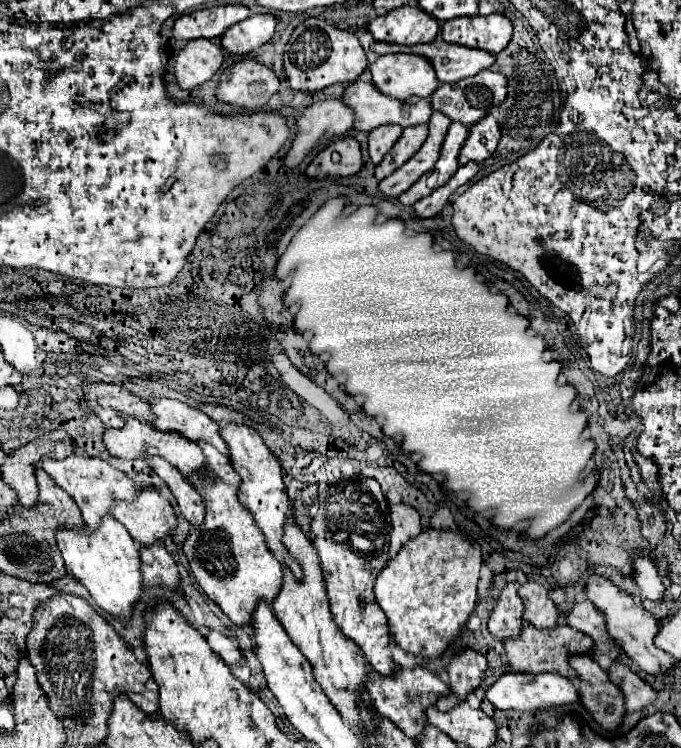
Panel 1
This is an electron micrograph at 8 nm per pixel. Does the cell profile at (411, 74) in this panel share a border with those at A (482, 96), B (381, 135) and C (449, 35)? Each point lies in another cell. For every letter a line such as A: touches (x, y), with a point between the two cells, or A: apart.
A: touches (434, 91)
B: apart
C: apart

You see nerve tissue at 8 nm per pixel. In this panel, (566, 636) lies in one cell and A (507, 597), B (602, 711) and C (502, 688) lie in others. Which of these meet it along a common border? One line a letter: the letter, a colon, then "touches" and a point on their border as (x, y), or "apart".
A: touches (516, 635)
B: touches (571, 666)
C: touches (544, 672)

